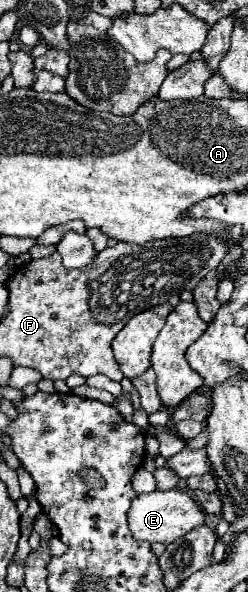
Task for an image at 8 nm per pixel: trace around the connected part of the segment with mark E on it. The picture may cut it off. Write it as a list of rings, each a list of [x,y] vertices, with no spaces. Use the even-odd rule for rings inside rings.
[[[178,487],[170,491],[152,491],[152,493],[142,493],[132,501],[132,507],[128,511],[128,525],[136,541],[170,545],[174,539],[186,535],[194,527],[204,525],[204,511],[186,491]]]

